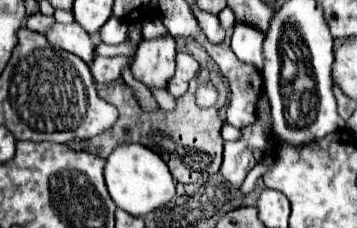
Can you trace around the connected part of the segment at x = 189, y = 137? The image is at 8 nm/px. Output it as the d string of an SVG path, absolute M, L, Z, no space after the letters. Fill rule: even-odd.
M201 68L199 76L195 76L189 82L187 94L177 98L177 106L171 112L161 110L161 108L155 110L155 112L145 112L139 106L133 90L125 82L115 82L115 84L101 86L99 96L119 110L119 118L117 118L113 128L103 132L103 136L83 140L83 150L85 152L107 158L115 146L125 144L125 142L139 142L139 144L147 146L149 150L157 152L165 160L165 164L169 166L169 170L171 170L171 174L177 182L183 182L183 184L197 182L199 178L205 178L205 174L209 174L209 166L211 166L211 174L219 172L221 154L223 154L223 138L221 138L223 120L219 116L219 110L227 102L227 86L225 86L225 78L221 74L209 72L207 68ZM199 80L213 80L213 84L219 90L219 102L209 110L203 110L195 104L193 92L195 92Z

